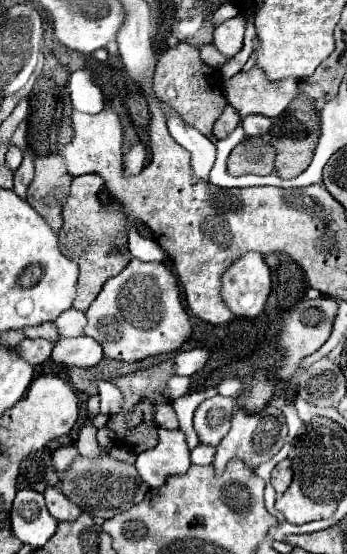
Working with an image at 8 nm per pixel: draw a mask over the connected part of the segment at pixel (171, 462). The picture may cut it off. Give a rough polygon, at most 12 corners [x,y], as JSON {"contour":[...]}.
{"contour":[[160,430],[160,442],[136,456],[136,470],[150,486],[184,472],[180,430]]}

